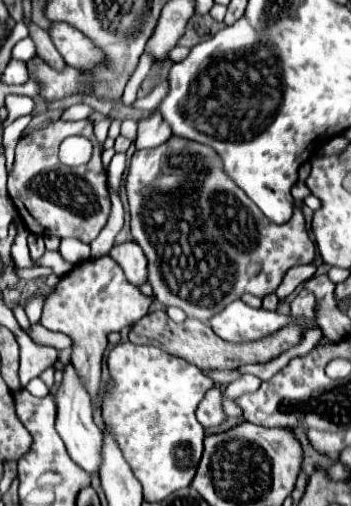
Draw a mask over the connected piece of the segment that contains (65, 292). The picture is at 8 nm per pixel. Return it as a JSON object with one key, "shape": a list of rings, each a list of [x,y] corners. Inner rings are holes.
{"shape":[[[109,255],[95,261],[85,261],[79,269],[73,269],[69,275],[61,277],[57,289],[45,301],[39,323],[49,331],[61,331],[73,339],[71,365],[85,385],[93,407],[101,393],[101,359],[107,349],[107,335],[137,323],[143,315],[147,315],[149,305],[151,299],[145,297],[135,285],[129,285],[123,269]]]}

